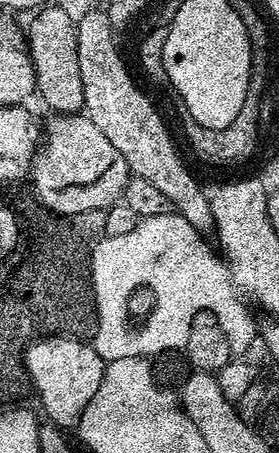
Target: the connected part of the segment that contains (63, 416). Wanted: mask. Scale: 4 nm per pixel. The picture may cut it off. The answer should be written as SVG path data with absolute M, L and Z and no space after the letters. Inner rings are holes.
M46 335L33 340L25 350L25 370L32 387L35 392L37 388L48 419L62 430L76 429L83 410L87 410L91 398L95 398L95 390L99 390L99 382L103 382L105 365L95 354L92 343L70 335Z

